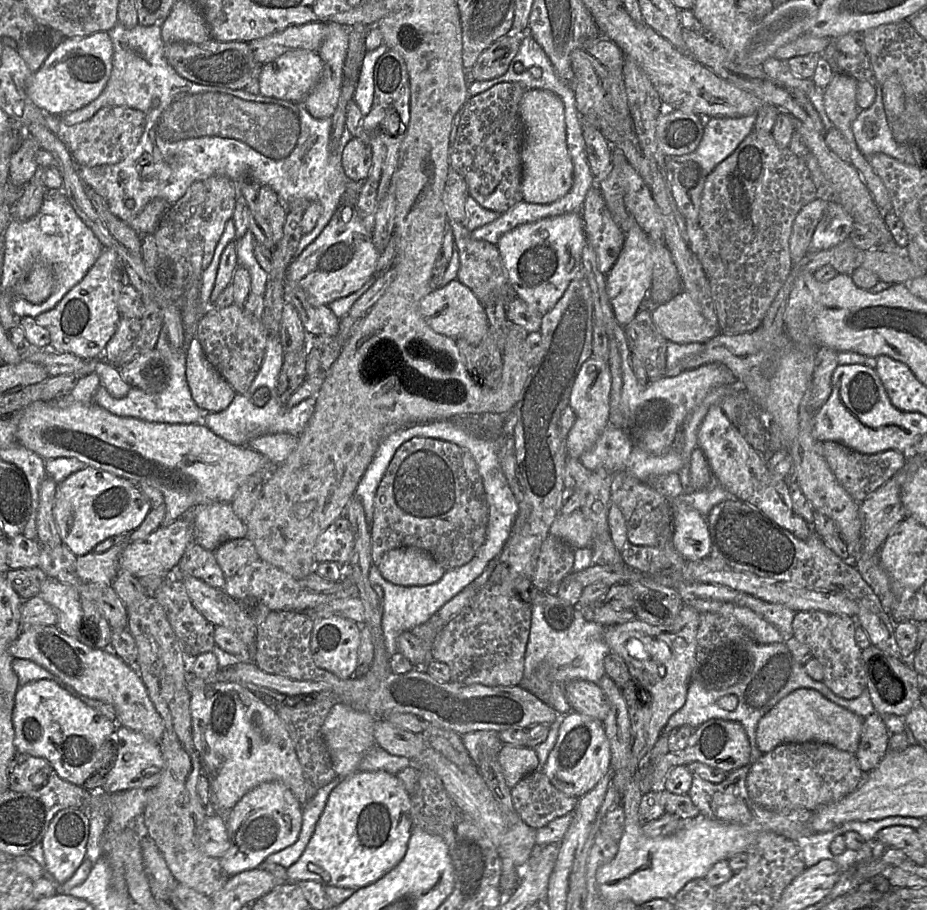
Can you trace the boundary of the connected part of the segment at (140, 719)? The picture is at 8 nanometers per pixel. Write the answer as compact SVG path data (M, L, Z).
M37 625L21 629L17 639L10 645L9 652L14 658L38 664L79 694L112 705L118 726L160 742L164 721L152 703L146 686L137 670L110 650L91 648L63 633L55 625Z

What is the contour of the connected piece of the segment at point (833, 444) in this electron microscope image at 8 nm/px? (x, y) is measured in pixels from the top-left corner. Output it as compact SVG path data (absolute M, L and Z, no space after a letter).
M823 441L821 454L838 482L856 501L861 503L905 465L908 455L896 450L887 450L876 454L862 454L836 441Z

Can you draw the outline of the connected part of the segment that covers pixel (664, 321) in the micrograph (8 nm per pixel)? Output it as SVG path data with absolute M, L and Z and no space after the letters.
M685 291L665 304L652 306L652 320L667 341L680 344L706 343L720 333L719 326L707 322Z

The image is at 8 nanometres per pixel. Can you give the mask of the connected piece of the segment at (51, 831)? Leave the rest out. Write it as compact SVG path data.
M64 808L51 820L41 845L45 860L45 873L49 873L57 883L62 884L67 881L86 858L89 832L90 816L81 808Z

